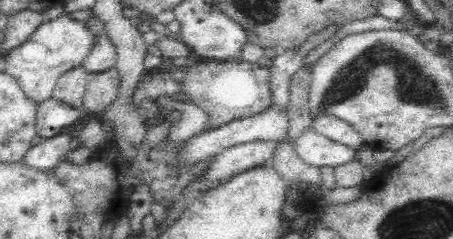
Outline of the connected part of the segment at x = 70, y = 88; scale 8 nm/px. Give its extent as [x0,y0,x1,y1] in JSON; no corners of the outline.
[52,67,87,116]

